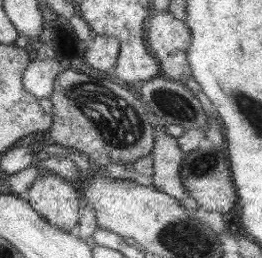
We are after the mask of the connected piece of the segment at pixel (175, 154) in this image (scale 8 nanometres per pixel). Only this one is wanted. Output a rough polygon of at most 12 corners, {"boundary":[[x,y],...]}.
{"boundary":[[153,122],[152,187],[187,205],[178,176],[184,154]]}

